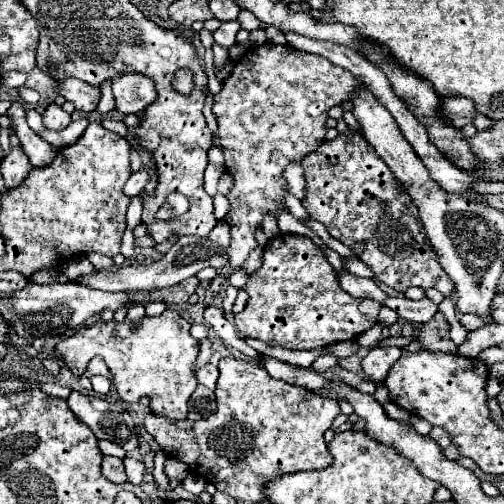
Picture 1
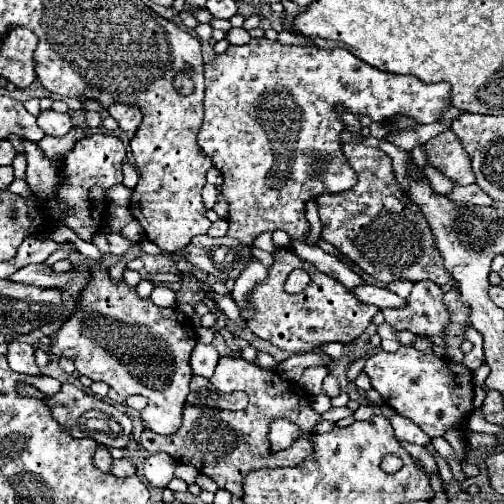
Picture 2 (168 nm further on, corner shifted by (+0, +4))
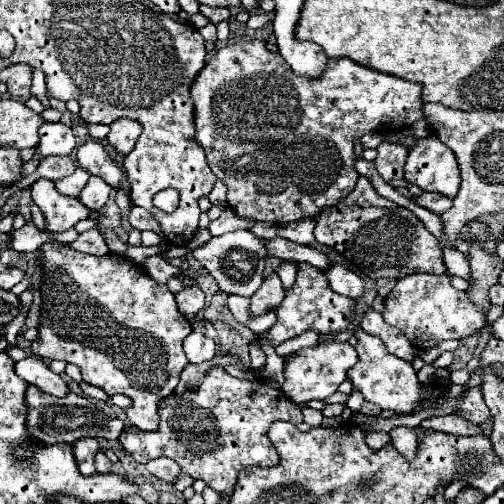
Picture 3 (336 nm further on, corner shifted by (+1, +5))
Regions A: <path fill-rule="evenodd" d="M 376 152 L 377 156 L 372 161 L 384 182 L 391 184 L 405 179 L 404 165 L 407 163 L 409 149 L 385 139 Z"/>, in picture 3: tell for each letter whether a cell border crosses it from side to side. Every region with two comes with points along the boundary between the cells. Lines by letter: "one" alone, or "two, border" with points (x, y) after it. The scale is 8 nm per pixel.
A: one

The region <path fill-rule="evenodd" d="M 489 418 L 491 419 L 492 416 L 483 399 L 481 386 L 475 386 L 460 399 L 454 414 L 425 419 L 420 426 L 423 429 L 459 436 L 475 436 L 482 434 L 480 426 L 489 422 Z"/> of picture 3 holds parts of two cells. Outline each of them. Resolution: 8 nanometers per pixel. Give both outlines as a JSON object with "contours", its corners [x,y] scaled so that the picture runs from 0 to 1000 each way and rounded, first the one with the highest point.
{"contours":[[[[954,766],[933,770],[927,784],[909,798],[909,810],[905,810],[903,817],[919,825],[921,831],[952,845],[970,837],[970,829],[976,829],[970,810],[958,792]]],[[[901,817],[891,825],[859,827],[843,831],[833,843],[839,851],[871,855],[879,859],[905,861],[911,865],[942,865],[956,861],[956,849],[948,841],[938,841]]]]}

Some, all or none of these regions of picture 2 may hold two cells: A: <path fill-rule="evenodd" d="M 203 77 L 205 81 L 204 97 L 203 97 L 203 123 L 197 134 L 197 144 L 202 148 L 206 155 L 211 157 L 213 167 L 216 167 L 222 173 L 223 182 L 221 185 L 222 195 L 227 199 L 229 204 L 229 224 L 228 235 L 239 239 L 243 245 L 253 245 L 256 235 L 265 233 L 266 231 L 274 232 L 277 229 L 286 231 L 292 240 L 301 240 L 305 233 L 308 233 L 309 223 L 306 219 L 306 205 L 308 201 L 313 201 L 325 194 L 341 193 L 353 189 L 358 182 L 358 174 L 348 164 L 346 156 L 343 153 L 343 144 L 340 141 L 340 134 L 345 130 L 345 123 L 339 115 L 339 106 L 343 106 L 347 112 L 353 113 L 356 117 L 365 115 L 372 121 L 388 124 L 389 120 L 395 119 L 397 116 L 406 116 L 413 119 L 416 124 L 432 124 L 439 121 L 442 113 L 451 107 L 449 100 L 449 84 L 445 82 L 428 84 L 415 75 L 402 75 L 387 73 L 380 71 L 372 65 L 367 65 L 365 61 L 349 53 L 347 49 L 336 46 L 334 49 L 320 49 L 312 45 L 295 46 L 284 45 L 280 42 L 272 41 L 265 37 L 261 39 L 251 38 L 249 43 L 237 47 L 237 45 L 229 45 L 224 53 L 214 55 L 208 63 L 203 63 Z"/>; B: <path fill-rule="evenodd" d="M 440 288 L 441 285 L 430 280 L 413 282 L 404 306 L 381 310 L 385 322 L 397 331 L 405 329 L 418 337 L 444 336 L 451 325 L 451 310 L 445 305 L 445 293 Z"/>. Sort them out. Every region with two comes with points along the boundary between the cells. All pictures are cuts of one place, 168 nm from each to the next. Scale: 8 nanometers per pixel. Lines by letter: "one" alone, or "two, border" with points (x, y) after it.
A: one
B: one

